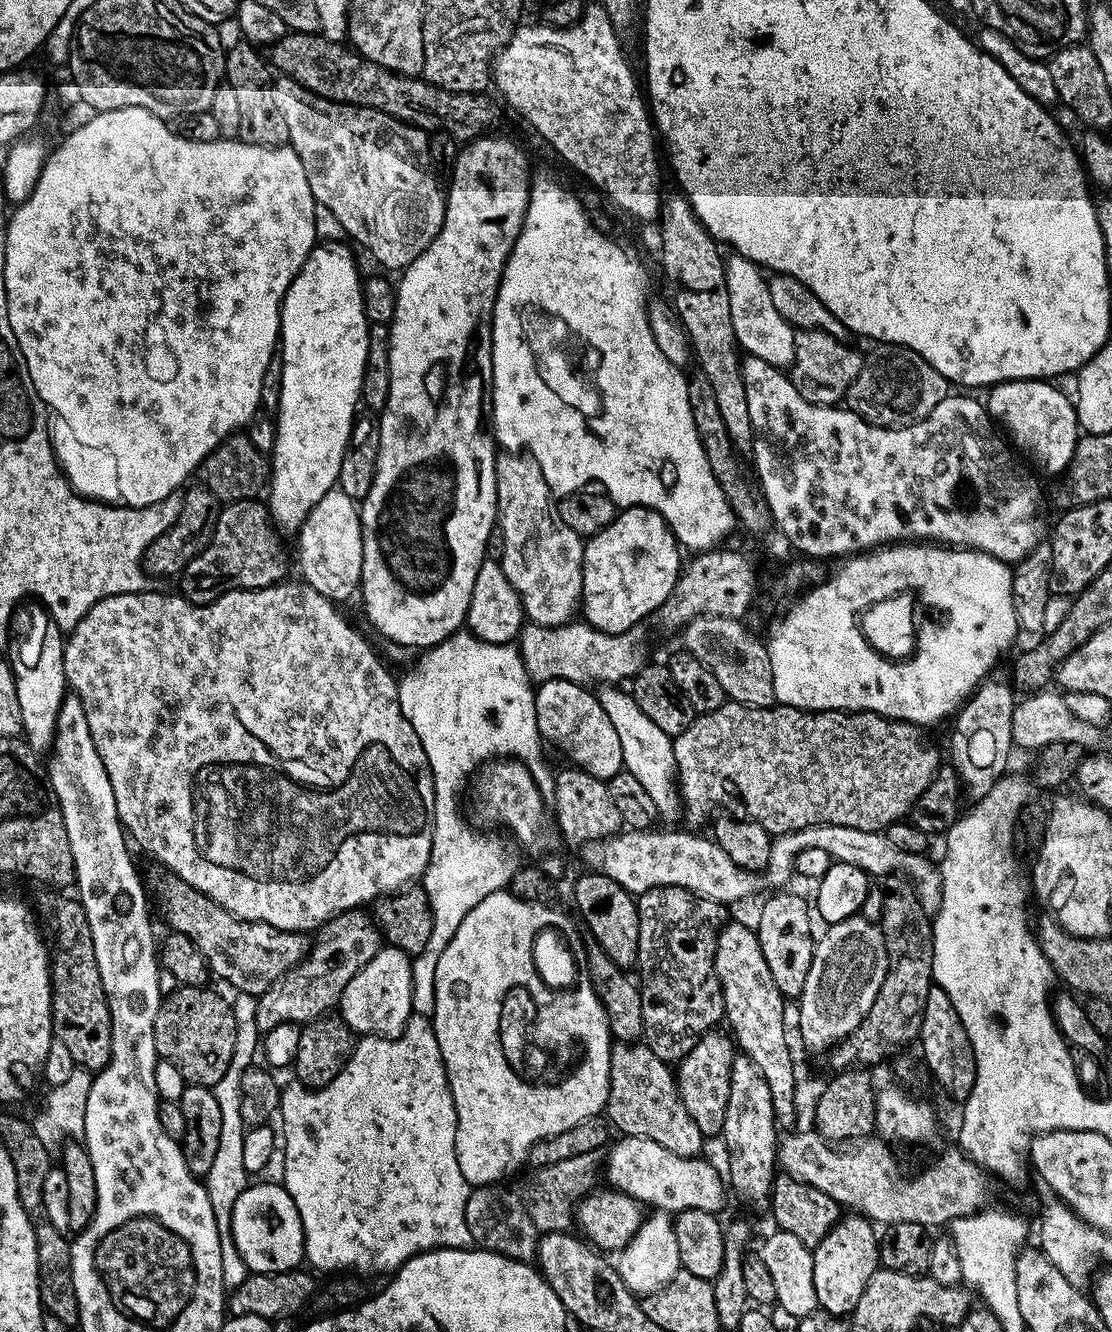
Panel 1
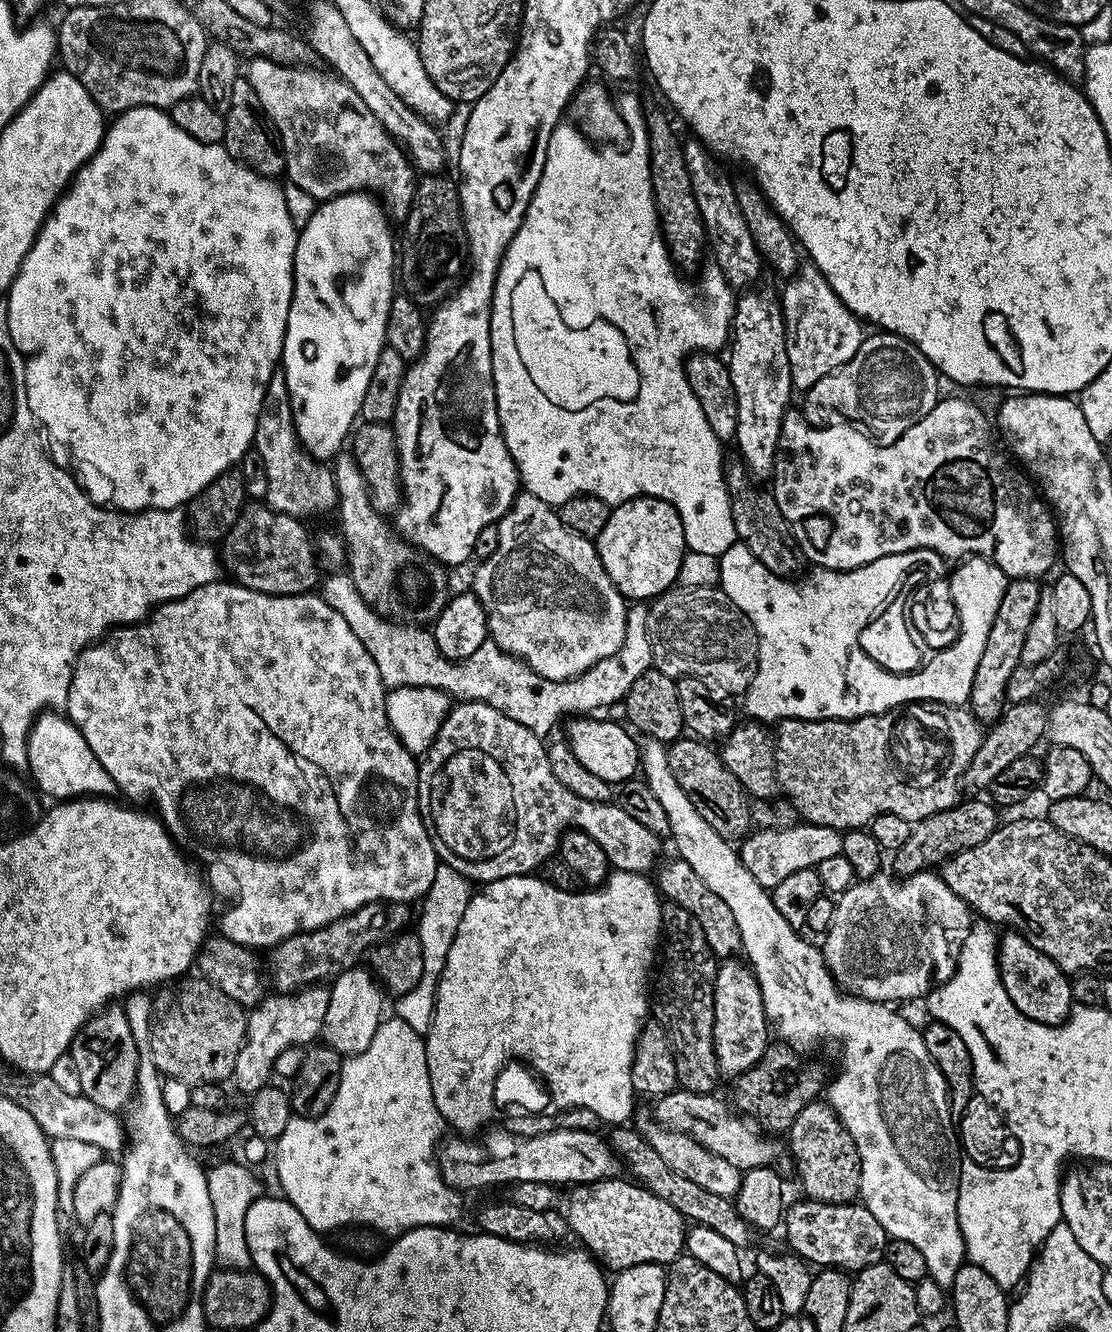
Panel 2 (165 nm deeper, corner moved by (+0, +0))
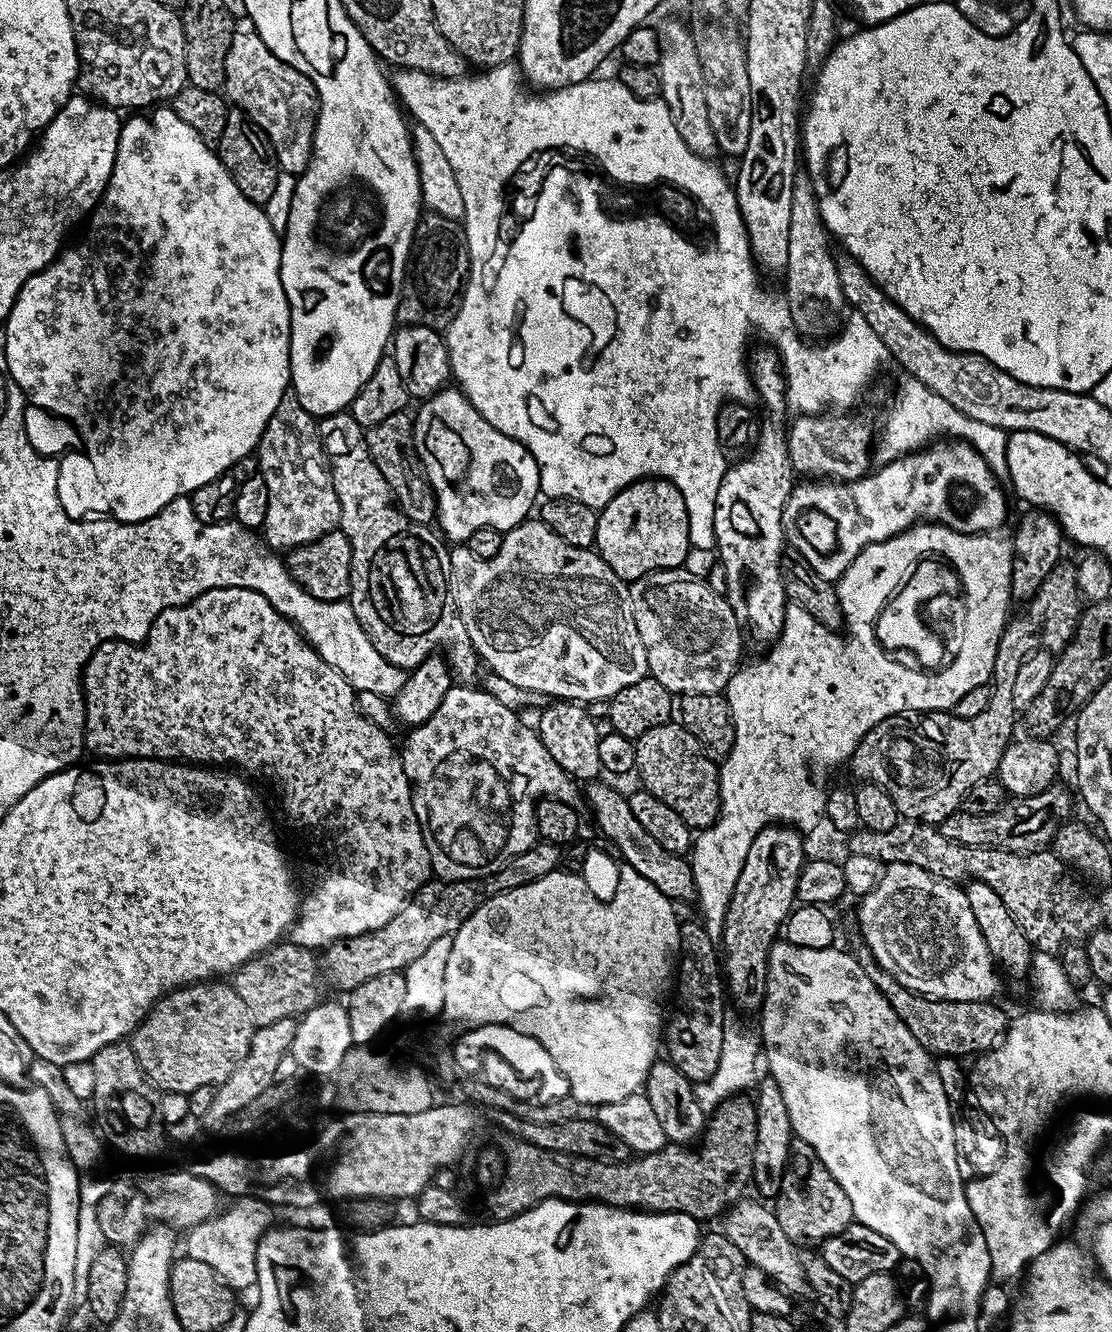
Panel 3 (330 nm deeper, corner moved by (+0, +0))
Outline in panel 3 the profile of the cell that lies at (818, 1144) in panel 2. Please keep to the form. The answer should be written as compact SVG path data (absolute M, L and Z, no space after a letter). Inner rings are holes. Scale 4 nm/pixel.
M793 1139L790 1146L788 1169L784 1175L782 1190L779 1196L775 1197L774 1211L780 1227L800 1246L819 1245L854 1223L846 1190L842 1190L842 1186L834 1182L834 1174L830 1174L830 1170L822 1166L822 1158L814 1154L814 1146L797 1139Z

